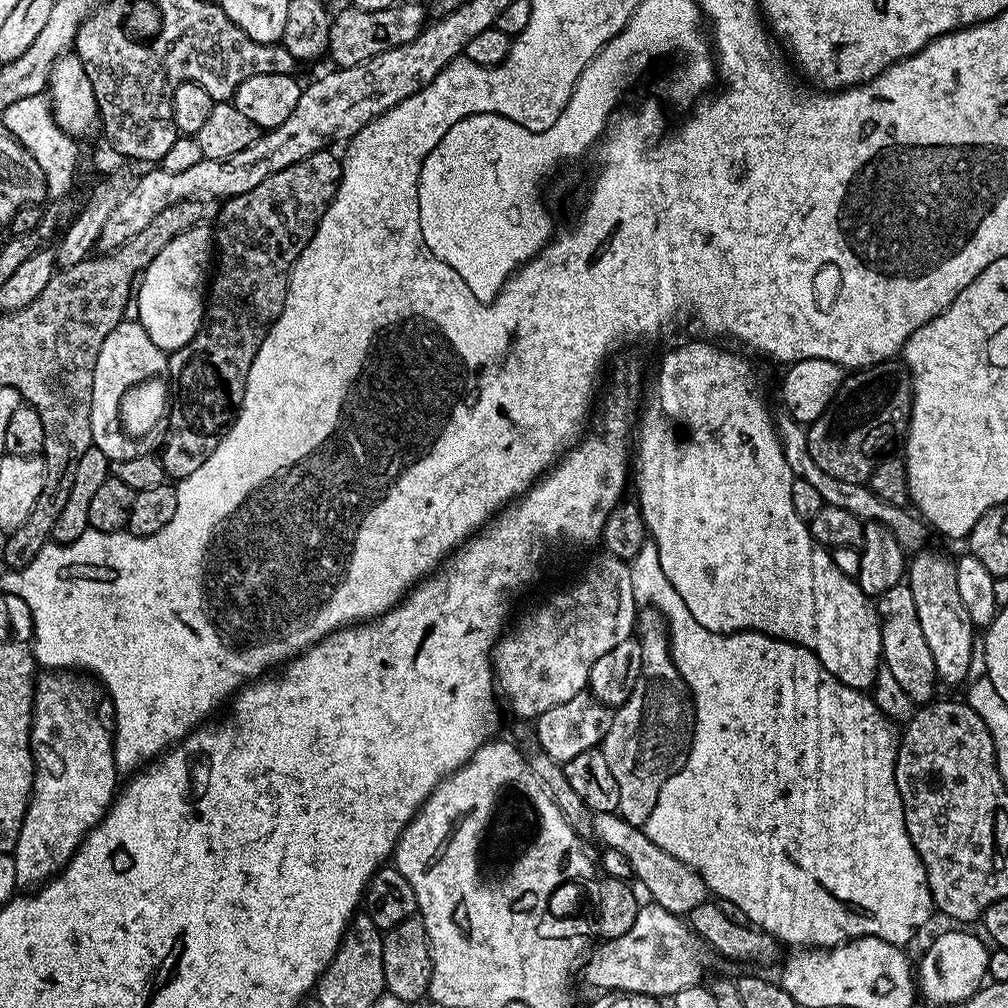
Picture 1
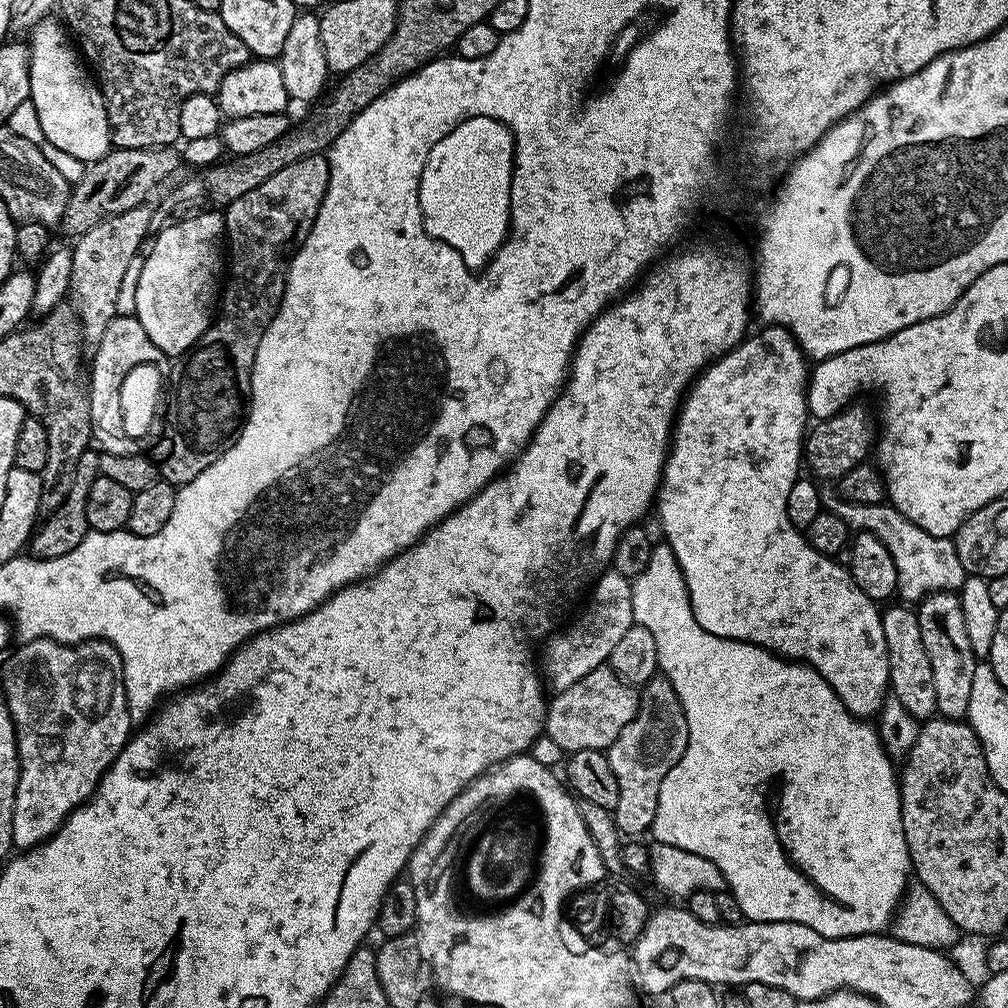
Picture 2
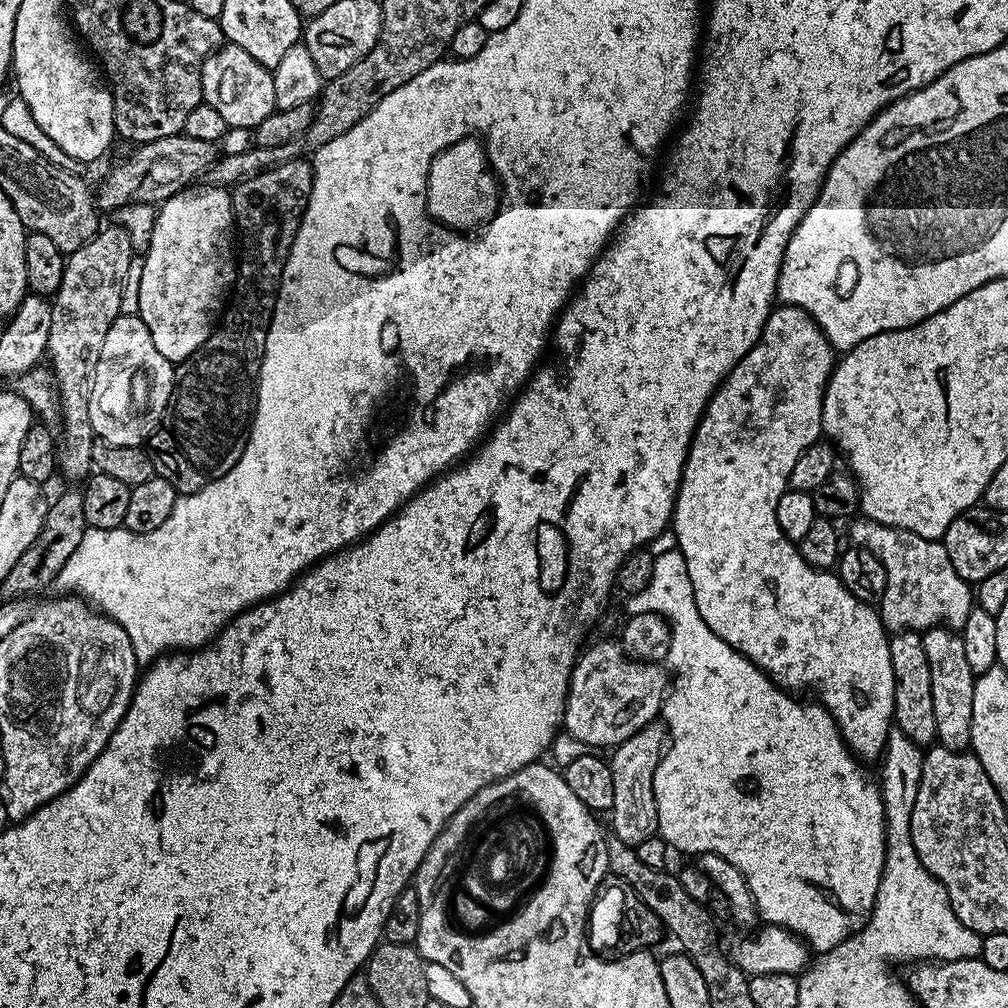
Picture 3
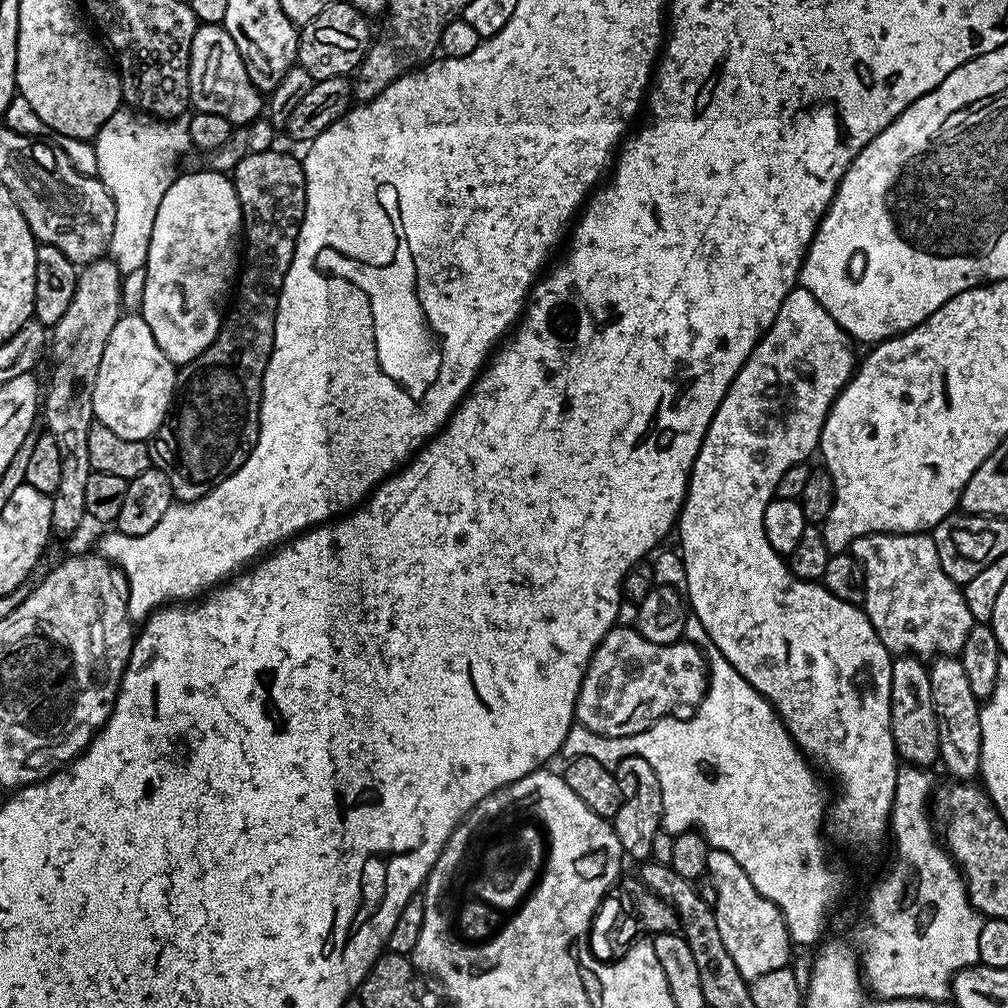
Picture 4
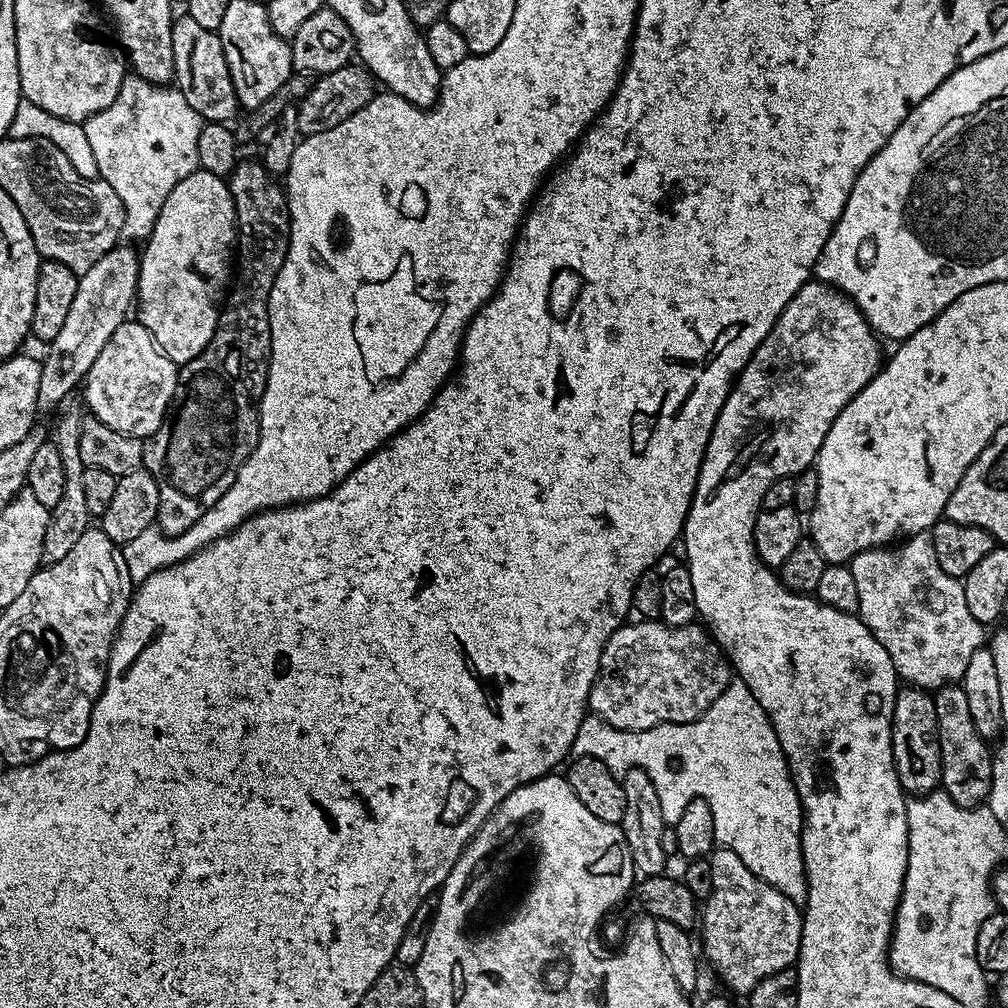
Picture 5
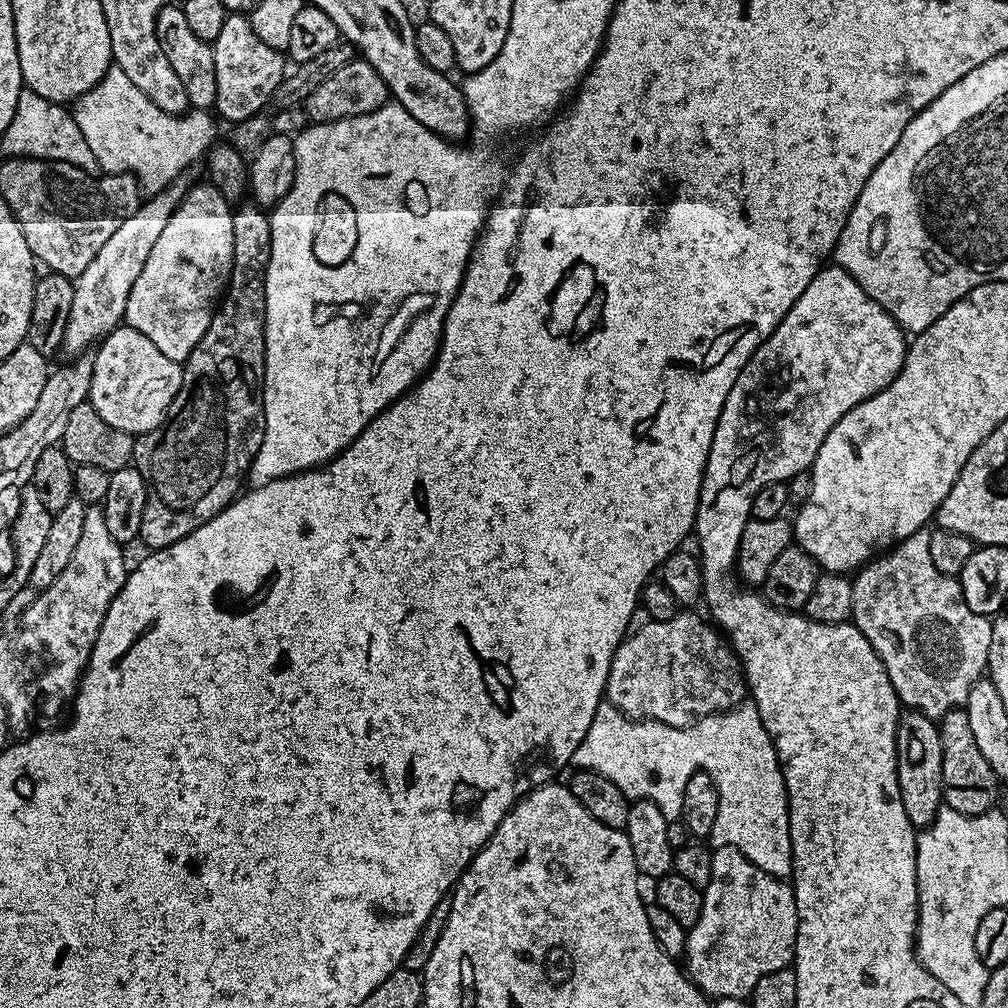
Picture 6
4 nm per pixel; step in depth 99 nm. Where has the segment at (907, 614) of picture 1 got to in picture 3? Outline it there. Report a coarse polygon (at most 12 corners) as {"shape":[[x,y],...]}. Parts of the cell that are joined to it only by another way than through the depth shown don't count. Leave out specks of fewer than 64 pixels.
{"shape":[[919,631],[891,633],[895,727],[937,743],[930,662]]}

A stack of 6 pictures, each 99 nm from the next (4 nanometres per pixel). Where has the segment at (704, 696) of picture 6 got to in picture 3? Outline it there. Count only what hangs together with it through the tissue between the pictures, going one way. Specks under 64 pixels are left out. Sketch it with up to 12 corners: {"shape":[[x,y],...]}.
{"shape":[[615,639],[572,668],[563,731],[615,749],[661,715],[659,663]]}

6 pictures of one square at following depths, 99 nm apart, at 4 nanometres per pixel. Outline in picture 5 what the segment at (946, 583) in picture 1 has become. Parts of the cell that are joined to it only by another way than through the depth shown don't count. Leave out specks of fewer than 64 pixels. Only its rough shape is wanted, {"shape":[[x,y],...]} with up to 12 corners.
{"shape":[[959,683],[935,689],[942,791],[987,801],[993,753]]}

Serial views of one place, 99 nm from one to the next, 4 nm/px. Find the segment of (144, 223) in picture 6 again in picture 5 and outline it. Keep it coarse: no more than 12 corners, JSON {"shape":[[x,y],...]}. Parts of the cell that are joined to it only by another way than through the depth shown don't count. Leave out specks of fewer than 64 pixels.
{"shape":[[137,249],[78,279],[43,357],[37,409],[87,377],[138,300]]}

